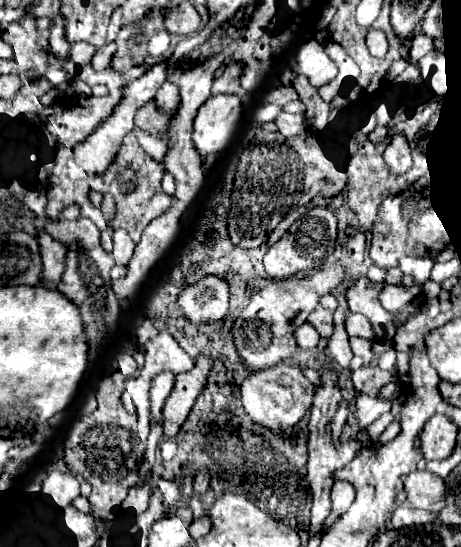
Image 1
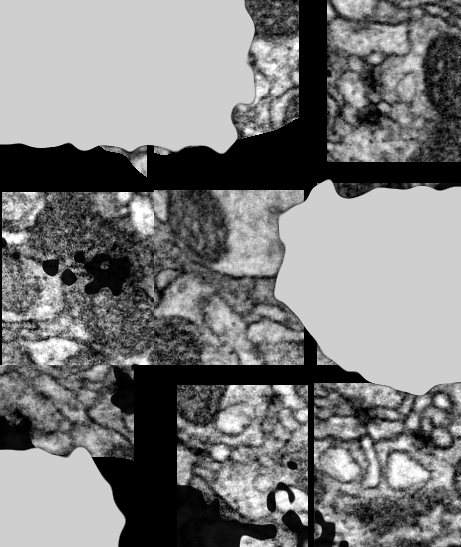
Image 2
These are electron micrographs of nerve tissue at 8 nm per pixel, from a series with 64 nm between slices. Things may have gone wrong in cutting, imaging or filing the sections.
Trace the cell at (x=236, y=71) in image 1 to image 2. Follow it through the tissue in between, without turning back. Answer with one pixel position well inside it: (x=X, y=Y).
(x=388, y=14)

